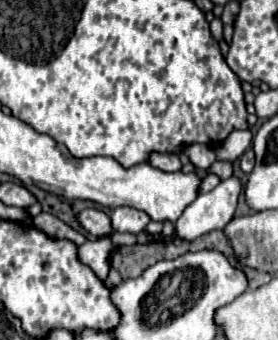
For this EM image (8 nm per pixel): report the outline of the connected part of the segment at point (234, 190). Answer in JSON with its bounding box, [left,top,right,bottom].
[176,176,242,240]

